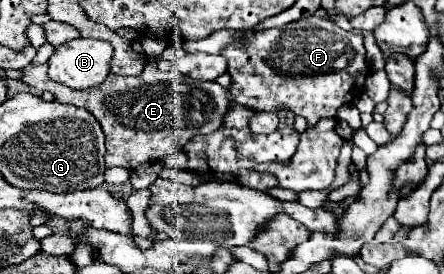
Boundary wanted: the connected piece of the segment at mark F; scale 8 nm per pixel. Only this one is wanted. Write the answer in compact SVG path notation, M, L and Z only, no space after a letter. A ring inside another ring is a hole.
M317 16L283 28L245 32L241 46L227 46L223 54L233 78L229 92L239 104L257 112L287 106L295 116L307 118L309 126L321 118L335 118L341 106L351 104L363 92L369 72L363 38Z

